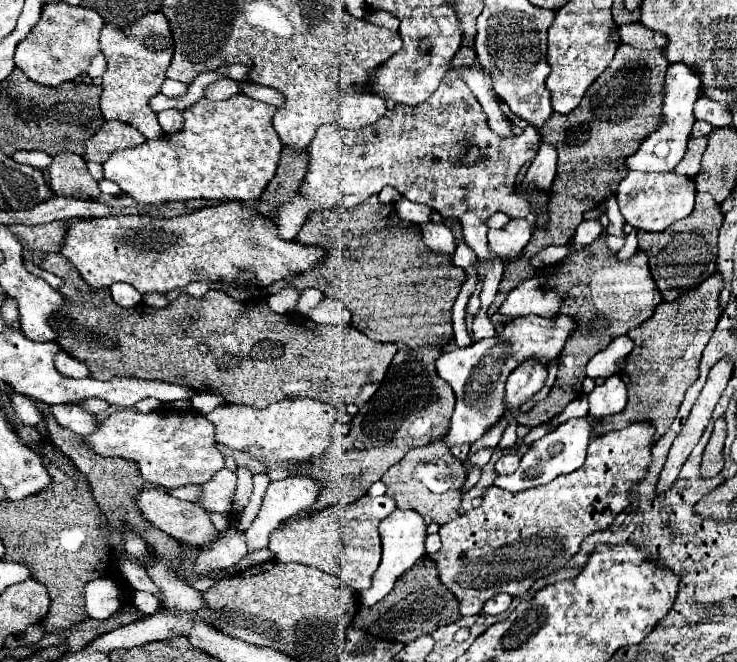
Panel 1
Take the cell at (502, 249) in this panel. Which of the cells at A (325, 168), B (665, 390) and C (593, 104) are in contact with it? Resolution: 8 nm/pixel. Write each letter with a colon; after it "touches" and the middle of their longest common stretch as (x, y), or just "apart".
A: touches (492, 251)
B: apart
C: touches (523, 248)

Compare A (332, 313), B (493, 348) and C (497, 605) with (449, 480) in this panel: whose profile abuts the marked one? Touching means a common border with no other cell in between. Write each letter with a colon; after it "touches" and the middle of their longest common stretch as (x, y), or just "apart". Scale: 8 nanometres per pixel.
A: apart
B: touches (445, 442)
C: apart

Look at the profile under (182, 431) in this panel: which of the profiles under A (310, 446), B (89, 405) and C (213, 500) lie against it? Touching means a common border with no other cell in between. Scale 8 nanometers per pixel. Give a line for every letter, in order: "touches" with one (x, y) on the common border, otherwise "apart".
A: touches (214, 424)
B: touches (105, 414)
C: touches (213, 475)

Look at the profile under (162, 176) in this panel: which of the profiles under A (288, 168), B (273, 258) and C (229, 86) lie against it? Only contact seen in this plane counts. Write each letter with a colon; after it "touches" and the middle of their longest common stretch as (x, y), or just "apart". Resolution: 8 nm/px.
A: touches (273, 176)
B: touches (237, 201)
C: touches (222, 99)

